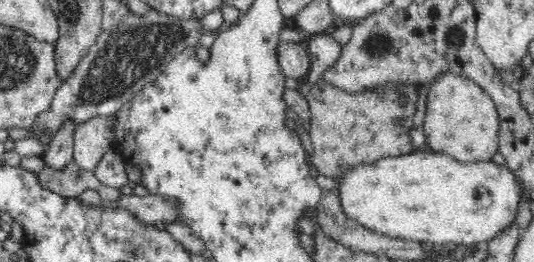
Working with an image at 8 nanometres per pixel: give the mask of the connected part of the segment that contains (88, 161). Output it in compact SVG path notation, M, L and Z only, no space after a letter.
M96 117L75 127L72 134L73 160L80 168L92 171L114 146L111 117Z

